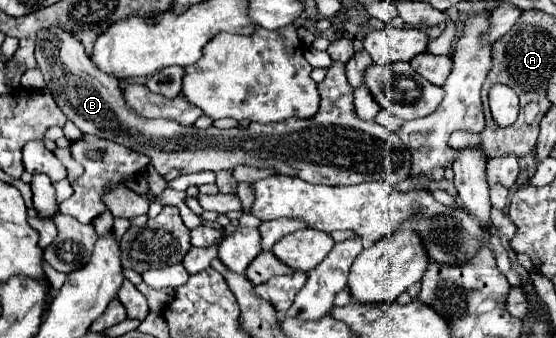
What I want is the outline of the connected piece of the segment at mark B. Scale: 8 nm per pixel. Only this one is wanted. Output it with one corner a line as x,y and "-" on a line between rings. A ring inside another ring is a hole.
58,26
42,28
36,36
36,62
38,68
44,74
46,86
50,94
54,96
58,108
66,114
68,120
72,120
82,132
102,136
106,140
114,140
122,146
128,146
136,152
142,152
150,156
152,166
158,170
158,174
168,174
172,168
180,168
182,174
192,174
200,170
226,170
234,168
238,164
246,166
256,166
256,168
276,168
278,174
288,174
288,176
298,176
306,182
312,184
328,184
328,186
346,186
346,184
362,184
370,180
384,180
390,182
390,172
392,172
392,186
400,184
402,180
408,178
410,170
410,154
400,142
400,138
386,130
378,122
364,122
356,116
354,104
352,104
352,88
346,82
346,66
342,62
334,62
326,74
326,78
318,84
320,92
320,110
316,116
308,120
282,120
282,122
272,122
272,124
248,124
246,128
230,128
230,130
218,130
218,128
206,128
198,130
194,126
180,126
172,120
146,120
134,114
130,106
126,106
118,80
112,76
102,74
92,66
88,60
82,42
74,38
68,30
60,30

